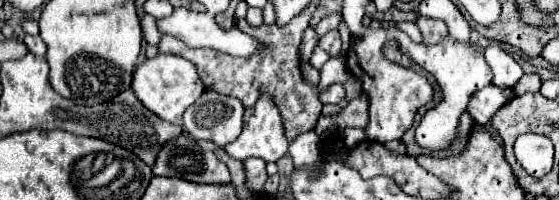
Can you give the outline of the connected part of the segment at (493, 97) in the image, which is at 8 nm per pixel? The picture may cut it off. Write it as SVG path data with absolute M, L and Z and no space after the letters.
M489 84L477 94L473 94L467 110L477 124L487 124L493 118L493 114L511 98L515 98L515 92L511 88L499 88L495 84Z

